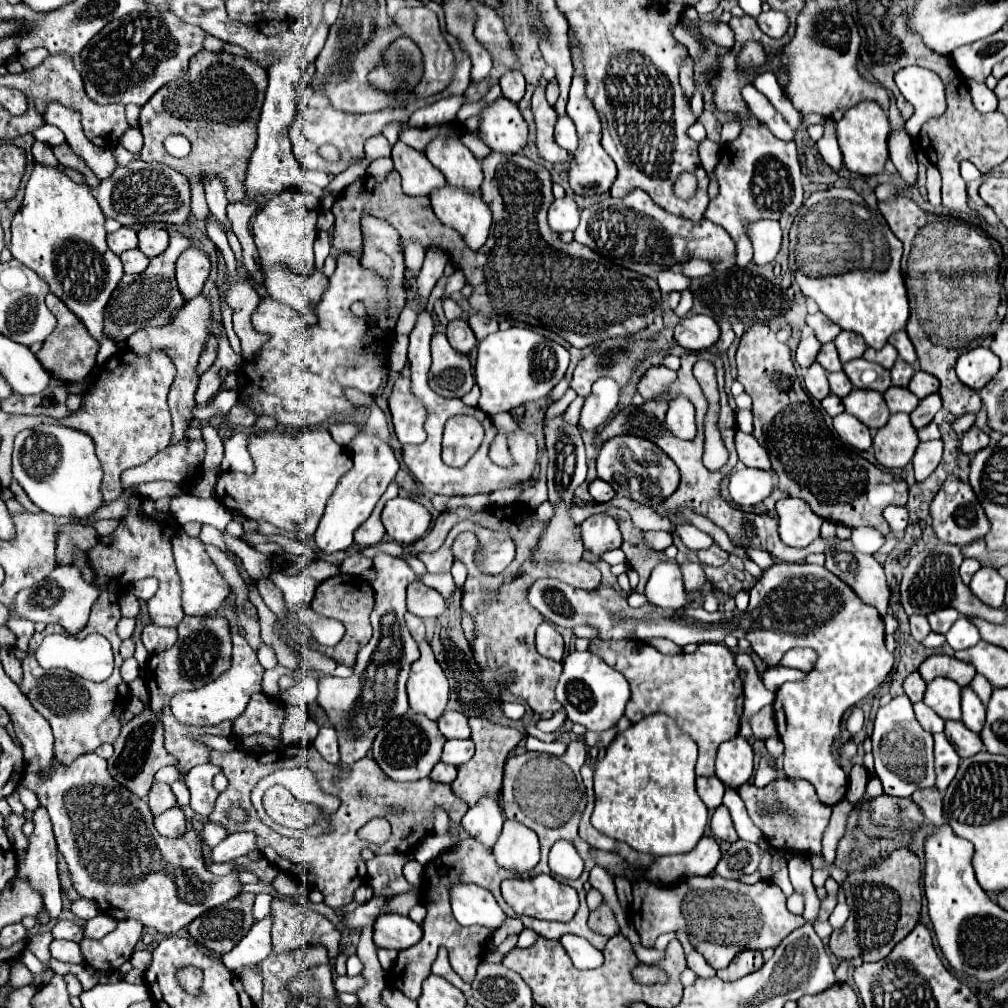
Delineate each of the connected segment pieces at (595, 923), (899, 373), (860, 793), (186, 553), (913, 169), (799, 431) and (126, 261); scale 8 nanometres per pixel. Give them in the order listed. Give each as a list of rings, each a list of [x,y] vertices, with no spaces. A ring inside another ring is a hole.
[[[604,902],[604,906],[600,906],[600,910],[596,910],[596,914],[590,914],[588,924],[594,932],[604,934],[608,938],[612,938],[618,932],[618,924],[616,924],[616,920],[612,916],[612,910],[608,908],[606,902]]]
[[[898,360],[890,372],[892,372],[892,384],[894,386],[908,386],[908,382],[914,374],[914,368],[908,366],[904,360]]]
[[[854,764],[848,776],[848,798],[850,802],[860,802],[864,798],[866,792],[866,784],[868,784],[868,772],[862,764]]]
[[[182,528],[172,538],[172,552],[176,560],[176,568],[180,572],[182,582],[182,608],[185,615],[189,616],[210,616],[216,612],[222,602],[230,596],[232,588],[216,568],[216,564],[210,560],[206,546],[200,542],[200,538],[190,538]]]
[[[906,130],[892,132],[888,140],[888,148],[890,148],[890,160],[894,162],[904,184],[912,186],[918,178],[918,162],[916,162],[916,150],[912,146],[912,138],[908,136]]]
[[[754,324],[740,340],[738,352],[738,382],[746,386],[746,394],[752,398],[754,430],[752,436],[768,452],[772,470],[776,470],[780,482],[778,488],[788,496],[802,498],[810,504],[814,514],[842,524],[848,528],[870,526],[882,532],[890,532],[882,510],[888,504],[904,506],[908,500],[908,486],[900,476],[884,472],[862,458],[856,450],[844,448],[842,440],[832,434],[824,420],[824,412],[814,408],[810,396],[802,390],[796,376],[790,348],[776,338],[764,324]],[[808,458],[818,458],[822,464],[822,482],[814,482],[814,474],[808,470]]]
[[[132,248],[132,250],[126,250],[122,256],[120,256],[122,264],[124,264],[124,270],[126,274],[140,274],[146,270],[150,258],[144,256],[138,248]]]

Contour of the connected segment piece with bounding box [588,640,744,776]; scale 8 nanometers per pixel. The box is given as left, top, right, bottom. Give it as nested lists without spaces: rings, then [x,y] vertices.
[[[590,640],[588,650],[592,654],[598,654],[608,666],[618,670],[630,684],[632,696],[626,704],[626,716],[632,724],[640,722],[648,714],[664,712],[676,720],[676,726],[682,732],[688,732],[692,740],[698,744],[698,762],[696,762],[696,774],[698,776],[714,776],[714,760],[716,760],[716,750],[724,740],[734,738],[736,732],[736,722],[740,720],[742,714],[742,704],[744,704],[744,694],[742,694],[742,678],[740,678],[740,668],[736,666],[736,654],[724,646],[724,644],[698,644],[698,650],[692,654],[680,652],[680,654],[662,654],[654,646],[640,642],[640,640],[620,640],[620,642],[604,642],[604,640]]]

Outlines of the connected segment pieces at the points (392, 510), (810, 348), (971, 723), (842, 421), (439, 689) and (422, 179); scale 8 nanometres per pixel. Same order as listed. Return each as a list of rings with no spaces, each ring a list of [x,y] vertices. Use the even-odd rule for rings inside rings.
[[[394,498],[382,510],[382,524],[398,544],[414,544],[430,526],[430,512],[412,498]]]
[[[814,334],[804,336],[804,338],[800,340],[800,344],[798,344],[798,350],[796,350],[796,362],[798,362],[802,368],[812,366],[814,360],[816,360],[816,356],[818,356],[818,352],[820,352],[820,346],[822,346],[822,344],[818,342],[818,338],[816,338]]]
[[[968,686],[962,690],[962,722],[976,734],[980,734],[986,722],[986,708]]]
[[[842,412],[840,416],[834,418],[834,428],[844,442],[848,442],[858,450],[868,450],[872,446],[872,436],[868,426],[860,424],[860,420],[848,412]]]
[[[406,612],[404,620],[406,620],[406,626],[408,626],[412,638],[414,638],[414,640],[418,642],[418,646],[420,646],[420,658],[412,664],[410,678],[408,678],[408,700],[410,700],[410,708],[412,708],[412,712],[424,714],[426,718],[430,718],[430,720],[436,722],[436,720],[444,714],[446,704],[448,704],[448,694],[450,694],[448,680],[446,680],[446,674],[442,672],[440,664],[436,662],[436,658],[434,658],[434,654],[432,654],[426,638],[424,638],[424,622],[422,622],[422,618],[418,618],[418,616],[412,614],[412,612]]]
[[[400,140],[392,148],[392,162],[394,170],[402,176],[402,188],[408,196],[430,196],[434,190],[446,186],[444,174],[424,154]]]

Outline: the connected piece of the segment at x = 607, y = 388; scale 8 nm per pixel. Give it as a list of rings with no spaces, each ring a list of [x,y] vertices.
[[[608,376],[598,378],[592,386],[592,394],[584,402],[584,408],[580,414],[580,426],[592,432],[598,432],[616,410],[618,394],[620,394],[620,388],[612,378]]]

